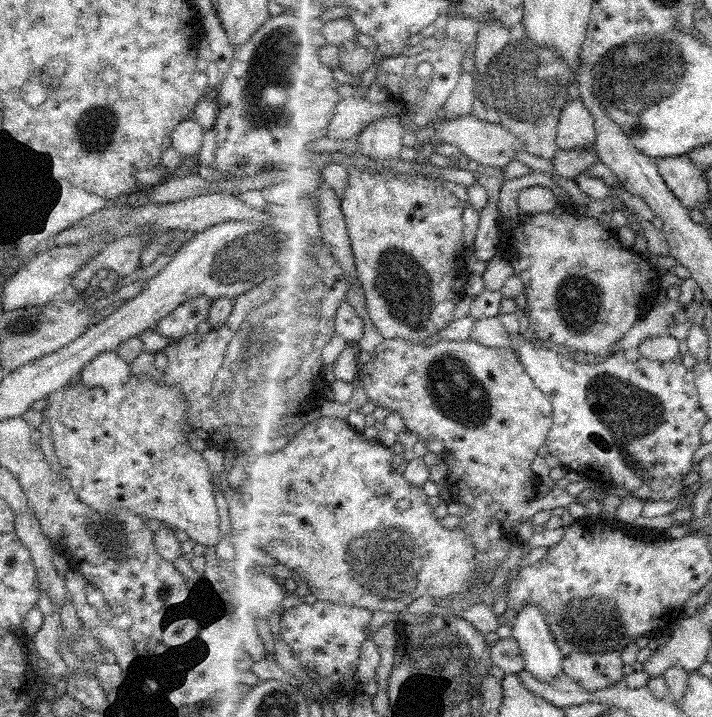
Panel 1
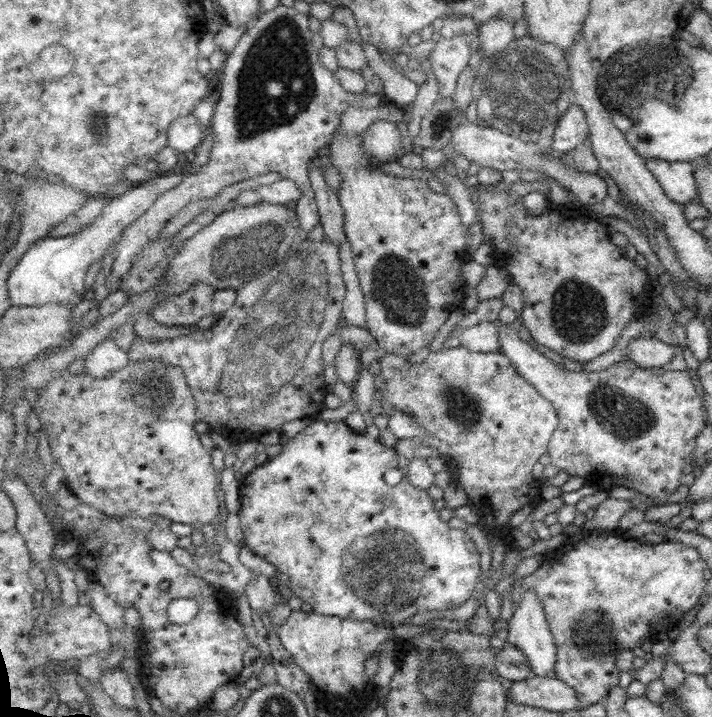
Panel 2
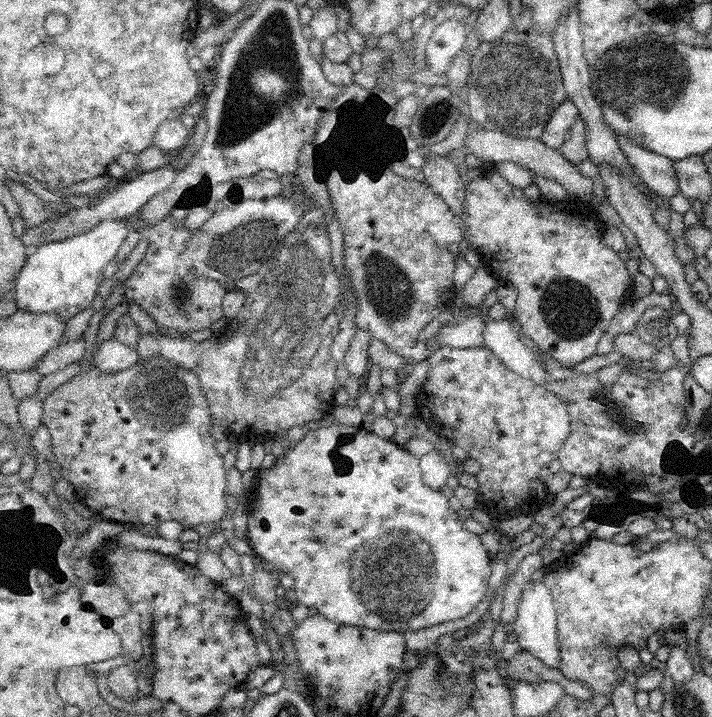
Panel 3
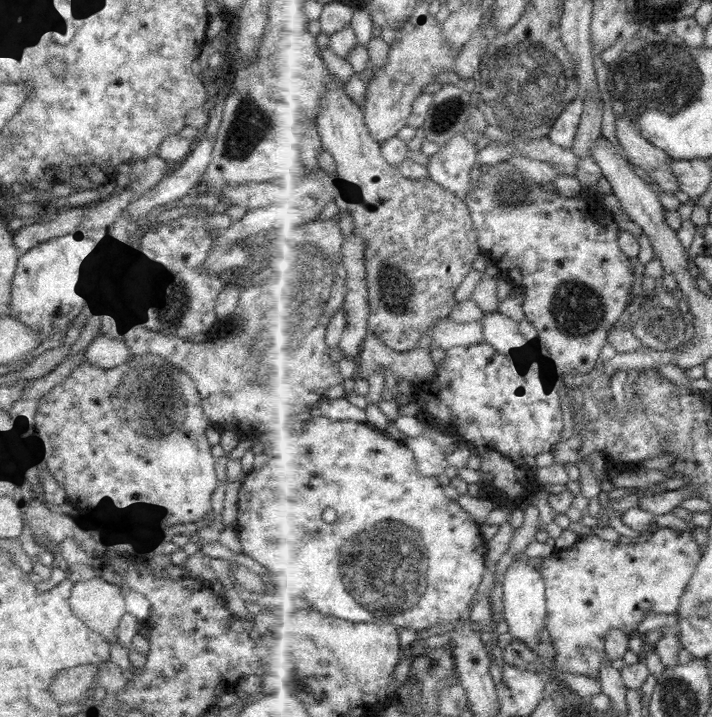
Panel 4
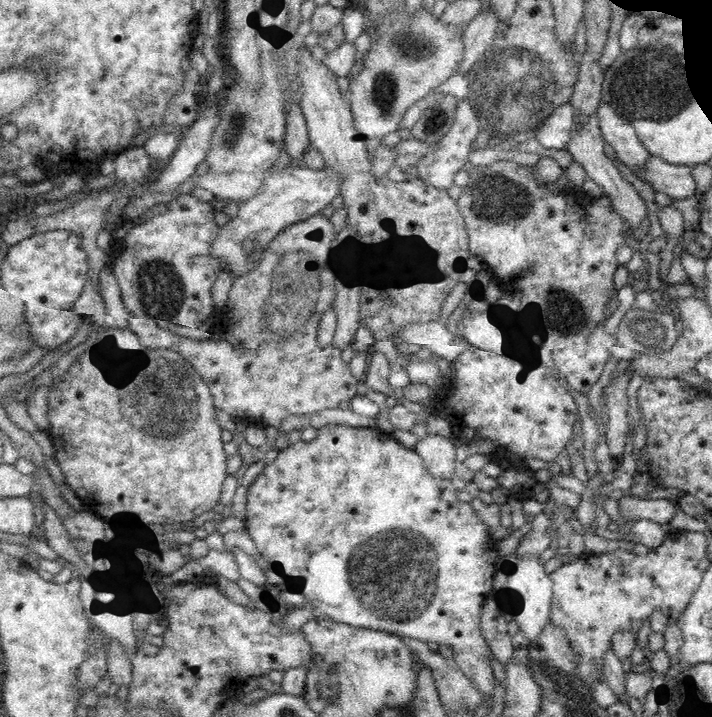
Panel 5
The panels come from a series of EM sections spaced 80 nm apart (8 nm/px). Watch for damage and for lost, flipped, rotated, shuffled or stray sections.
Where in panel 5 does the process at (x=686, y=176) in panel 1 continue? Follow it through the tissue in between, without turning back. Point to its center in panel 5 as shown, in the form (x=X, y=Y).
(x=617, y=131)

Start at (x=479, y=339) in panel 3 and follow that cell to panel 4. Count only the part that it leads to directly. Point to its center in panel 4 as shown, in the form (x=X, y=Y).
(x=447, y=334)

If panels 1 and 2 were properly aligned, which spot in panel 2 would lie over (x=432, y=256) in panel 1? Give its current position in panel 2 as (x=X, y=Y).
(x=431, y=262)

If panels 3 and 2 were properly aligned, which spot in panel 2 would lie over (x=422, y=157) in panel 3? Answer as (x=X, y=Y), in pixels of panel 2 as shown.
(x=431, y=161)

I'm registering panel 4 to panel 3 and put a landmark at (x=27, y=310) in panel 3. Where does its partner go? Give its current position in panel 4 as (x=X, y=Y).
(x=18, y=311)

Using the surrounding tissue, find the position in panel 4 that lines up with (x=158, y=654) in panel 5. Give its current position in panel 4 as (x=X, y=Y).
(x=148, y=658)

